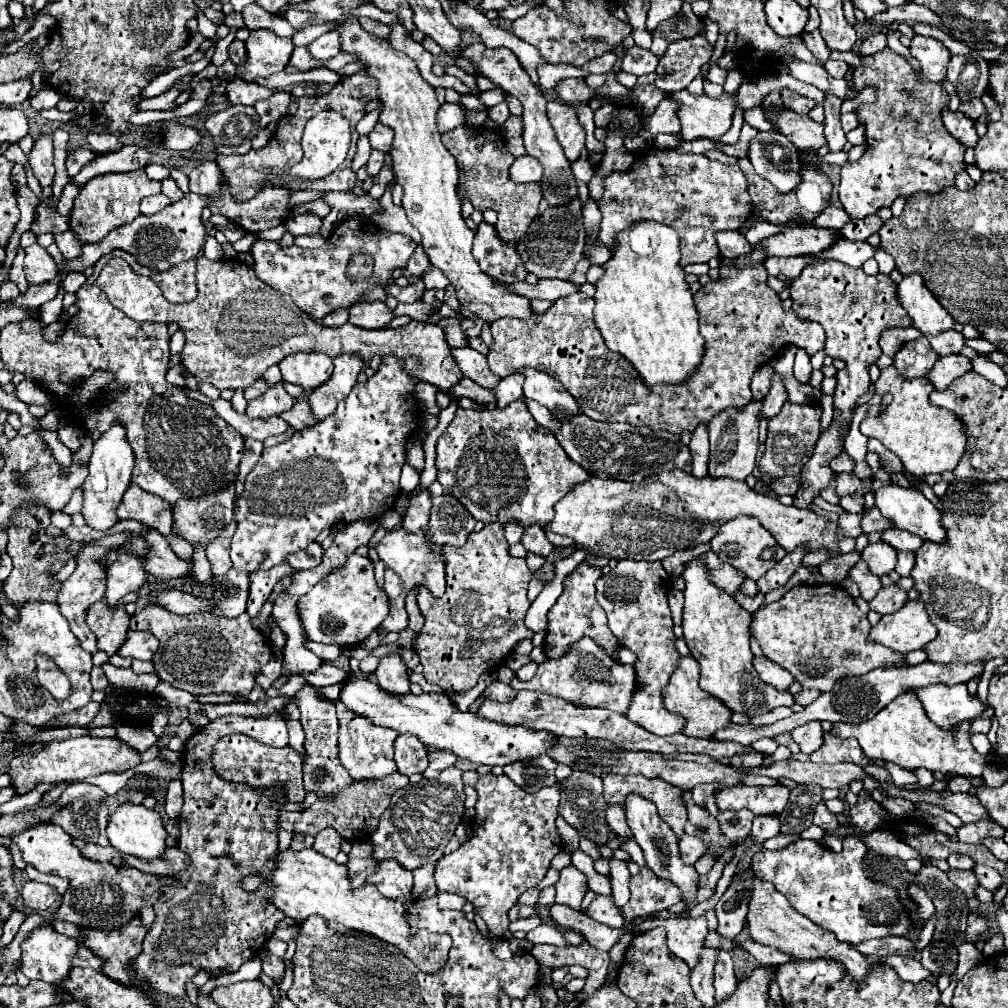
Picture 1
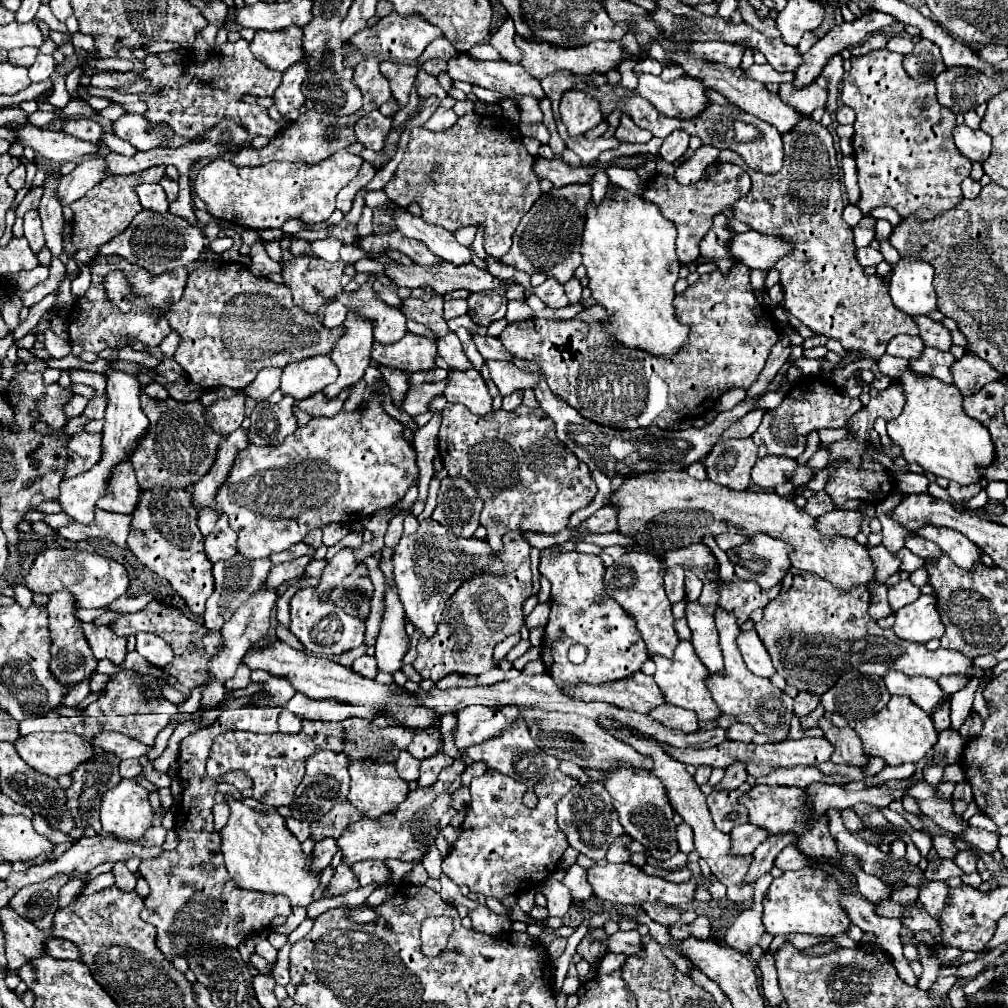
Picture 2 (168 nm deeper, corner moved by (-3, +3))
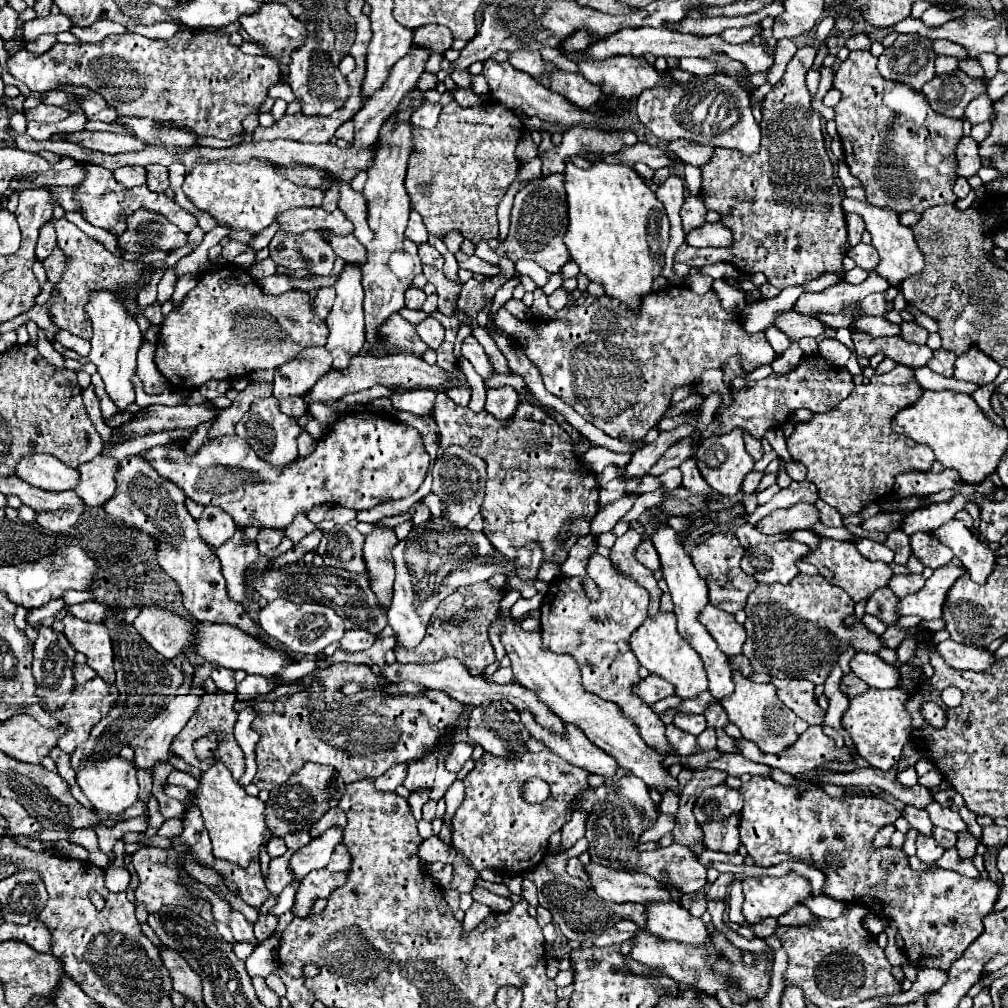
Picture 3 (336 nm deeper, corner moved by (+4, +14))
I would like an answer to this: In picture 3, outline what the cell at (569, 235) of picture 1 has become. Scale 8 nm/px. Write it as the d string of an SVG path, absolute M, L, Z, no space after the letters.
M551 174L545 178L537 178L529 182L523 190L517 192L513 212L511 212L511 228L505 240L485 240L477 244L475 256L489 264L499 264L501 258L517 260L533 260L543 266L549 274L559 272L569 262L569 250L563 244L563 236L567 232L567 194L565 194L565 174Z

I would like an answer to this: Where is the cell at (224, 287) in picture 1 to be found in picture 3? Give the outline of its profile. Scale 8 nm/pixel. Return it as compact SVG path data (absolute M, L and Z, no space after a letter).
M223 264L203 270L197 286L165 316L155 364L173 386L191 390L211 378L229 380L261 368L275 370L307 346L325 346L325 338L327 324L313 314L307 292L291 288L281 296L265 294L247 270Z

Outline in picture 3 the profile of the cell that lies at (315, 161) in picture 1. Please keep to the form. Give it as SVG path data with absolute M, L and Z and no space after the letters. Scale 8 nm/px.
M251 158L245 164L227 162L225 166L223 162L221 170L201 170L201 166L193 168L185 176L183 192L197 208L207 210L219 222L229 224L235 230L259 232L265 226L269 226L277 218L277 214L285 210L321 206L327 190L297 186L285 174L275 170L275 164L271 160Z

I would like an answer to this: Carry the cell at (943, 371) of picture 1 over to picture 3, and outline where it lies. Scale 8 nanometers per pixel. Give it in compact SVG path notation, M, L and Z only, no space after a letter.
M971 348L965 354L957 356L955 360L955 378L957 380L967 380L967 382L975 382L975 384L989 384L997 378L1001 366L989 358L987 354L983 354L979 348Z

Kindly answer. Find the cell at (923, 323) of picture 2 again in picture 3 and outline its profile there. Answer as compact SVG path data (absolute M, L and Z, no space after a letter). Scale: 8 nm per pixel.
M903 322L901 324L901 336L913 344L925 344L929 332L923 326L919 326L917 322Z

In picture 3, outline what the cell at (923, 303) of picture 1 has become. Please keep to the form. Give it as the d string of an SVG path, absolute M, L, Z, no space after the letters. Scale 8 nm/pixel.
M843 198L843 210L845 212L855 212L859 214L865 222L867 222L867 230L871 232L871 238L873 238L873 246L877 248L879 252L879 264L875 266L875 272L885 278L891 286L899 286L905 278L913 276L913 274L919 274L925 266L925 256L923 252L919 250L915 238L913 238L913 232L911 228L903 226L899 222L899 216L893 212L893 210L887 210L887 208L877 208L877 206L871 206L871 204L865 204L865 202L859 202L855 198Z

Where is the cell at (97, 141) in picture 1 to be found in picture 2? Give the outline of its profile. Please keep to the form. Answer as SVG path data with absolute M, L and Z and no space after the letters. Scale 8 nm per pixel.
M76 115L76 117L72 117L72 119L64 119L64 121L62 121L62 131L64 131L64 133L70 133L70 135L74 135L74 137L78 137L78 139L92 141L92 143L100 141L100 137L102 137L102 133L104 133L102 127L100 127L96 121L86 119L86 117L82 117L82 115Z

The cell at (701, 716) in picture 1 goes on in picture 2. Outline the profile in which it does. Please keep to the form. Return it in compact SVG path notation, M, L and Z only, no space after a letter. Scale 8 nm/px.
M680 641L676 645L672 657L656 655L656 657L650 657L650 659L656 663L654 681L662 689L662 693L664 693L664 697L670 705L694 711L700 721L714 721L720 715L718 705L712 701L712 693L708 693L708 687L704 687L704 679L708 679L708 669L696 657L690 641Z

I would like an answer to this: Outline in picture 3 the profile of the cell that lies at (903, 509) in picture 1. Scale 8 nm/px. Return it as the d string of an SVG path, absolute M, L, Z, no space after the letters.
M949 520L943 526L931 530L931 536L953 550L953 554L969 570L973 582L985 582L989 570L993 570L995 566L995 554L971 530L967 530L959 520Z

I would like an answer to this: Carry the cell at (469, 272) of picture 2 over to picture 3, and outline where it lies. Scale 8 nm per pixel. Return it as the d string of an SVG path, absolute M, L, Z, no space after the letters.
M321 232L321 236L325 240L329 240L329 244L333 246L333 252L337 256L341 256L345 262L349 262L349 264L353 262L359 266L365 264L365 246L361 246L353 234L351 236L335 236L329 232Z

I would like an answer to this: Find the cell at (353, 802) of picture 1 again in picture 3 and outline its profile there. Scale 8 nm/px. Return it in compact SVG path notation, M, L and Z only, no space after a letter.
M331 808L327 810L313 826L311 826L311 836L317 838L321 832L325 832L329 826L345 826L347 818L345 818L345 812L341 808Z

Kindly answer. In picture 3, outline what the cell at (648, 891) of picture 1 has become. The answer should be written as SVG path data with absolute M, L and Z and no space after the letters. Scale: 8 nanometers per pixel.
M671 844L655 852L641 852L637 872L661 884L673 884L681 894L697 892L707 884L707 868L703 868L697 856L681 844Z

